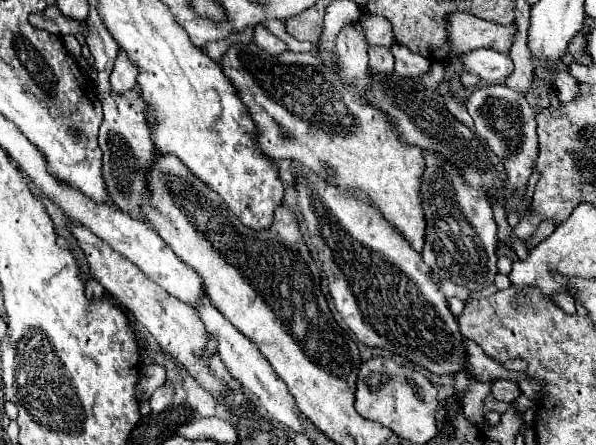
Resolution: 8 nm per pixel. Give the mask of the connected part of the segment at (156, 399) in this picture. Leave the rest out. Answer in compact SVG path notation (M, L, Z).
M163 384L161 390L155 390L153 396L151 396L151 400L149 400L151 412L155 412L155 414L163 412L171 404L171 396L173 396L173 390L167 384Z

